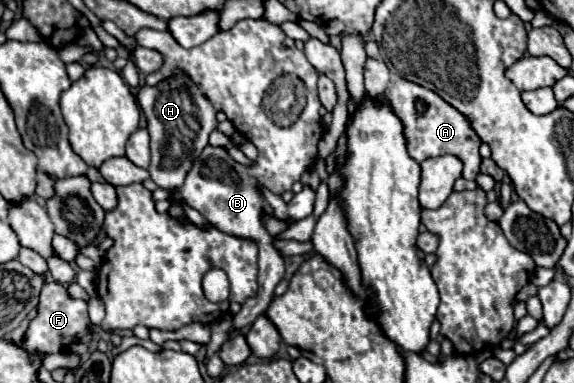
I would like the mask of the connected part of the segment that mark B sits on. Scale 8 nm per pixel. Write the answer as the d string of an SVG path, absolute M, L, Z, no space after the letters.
M208 145L204 149L204 153L198 157L196 165L190 169L184 185L180 187L180 195L190 207L200 211L204 215L204 219L208 223L212 223L216 229L220 229L224 233L238 235L238 237L248 237L260 245L260 257L258 257L260 293L256 297L248 299L242 305L240 313L234 315L230 333L240 331L244 327L250 327L256 321L256 317L268 309L268 305L272 301L274 287L284 277L284 259L278 253L278 249L272 245L272 237L268 235L268 231L264 229L264 225L260 221L260 211L264 207L264 199L256 189L256 179L252 175L248 175L248 169L244 165L236 163L224 147L210 147Z

